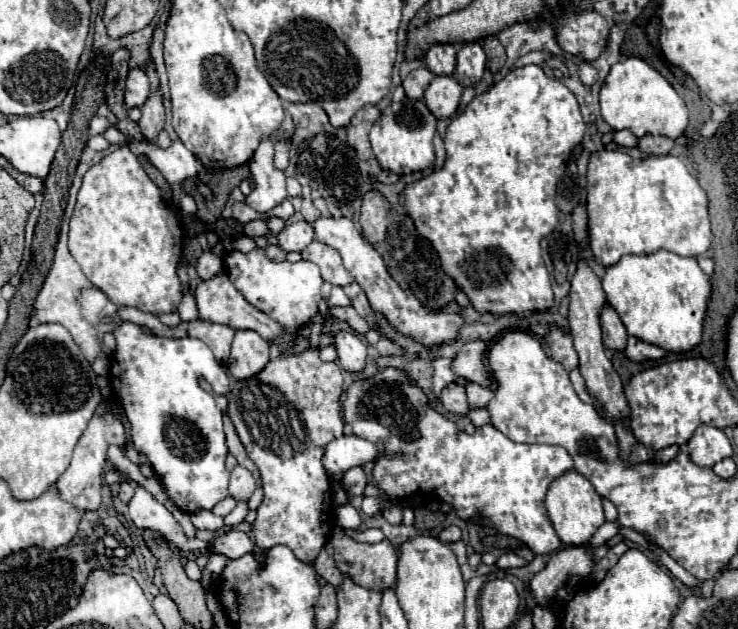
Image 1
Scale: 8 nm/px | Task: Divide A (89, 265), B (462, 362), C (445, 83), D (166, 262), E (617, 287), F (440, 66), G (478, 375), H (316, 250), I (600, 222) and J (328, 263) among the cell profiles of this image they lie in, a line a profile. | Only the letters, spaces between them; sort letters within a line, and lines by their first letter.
A D
B G
C
E
F
H J
I

